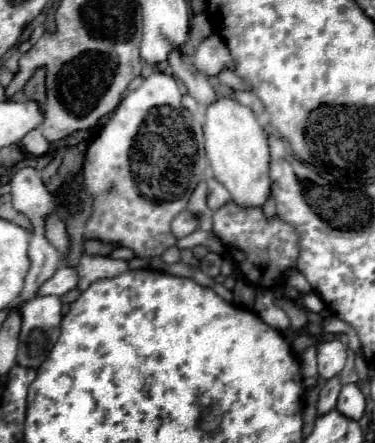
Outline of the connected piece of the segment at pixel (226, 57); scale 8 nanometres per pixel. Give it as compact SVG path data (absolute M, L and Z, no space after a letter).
M211 34L201 42L201 48L195 52L195 66L205 76L215 76L223 70L233 70L235 62L231 60L229 48L219 34Z

